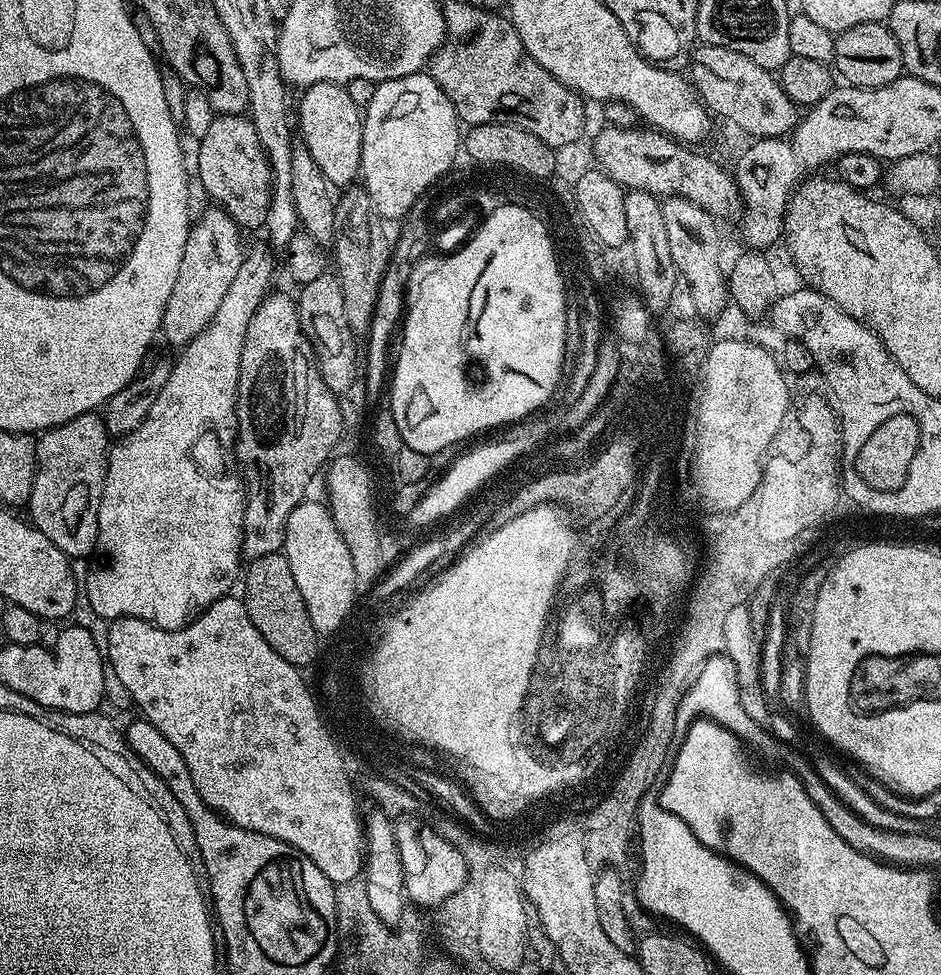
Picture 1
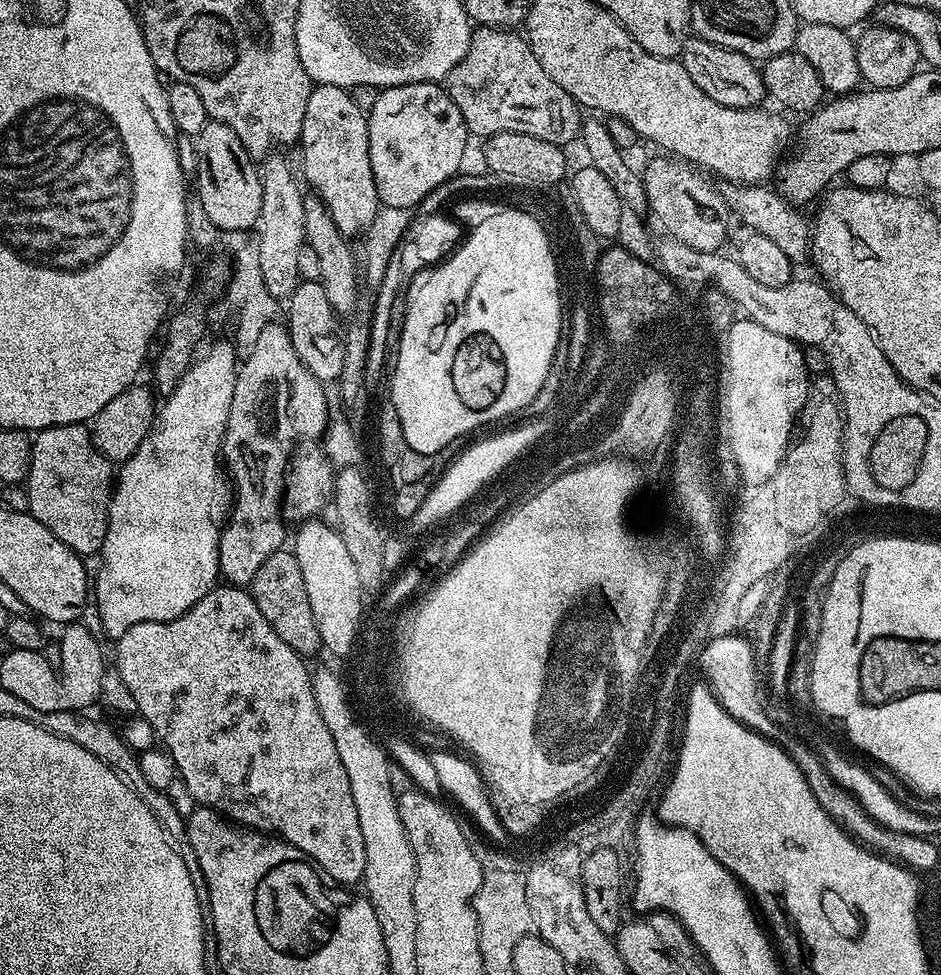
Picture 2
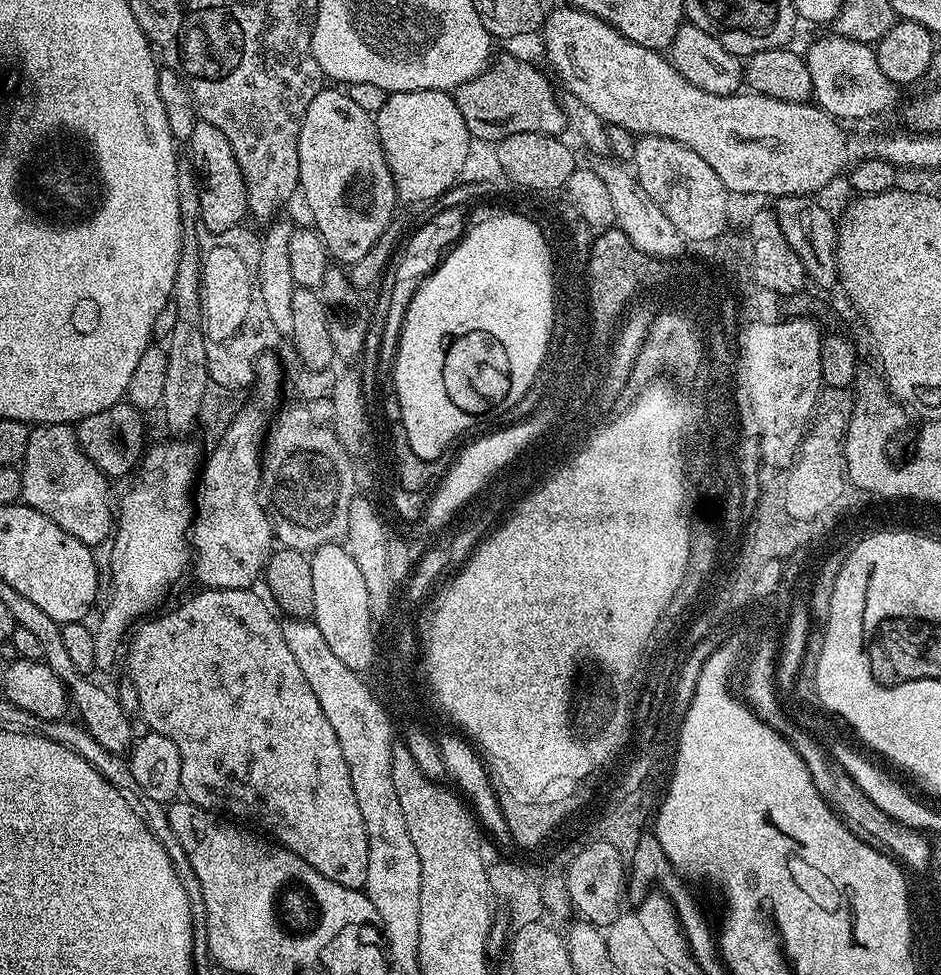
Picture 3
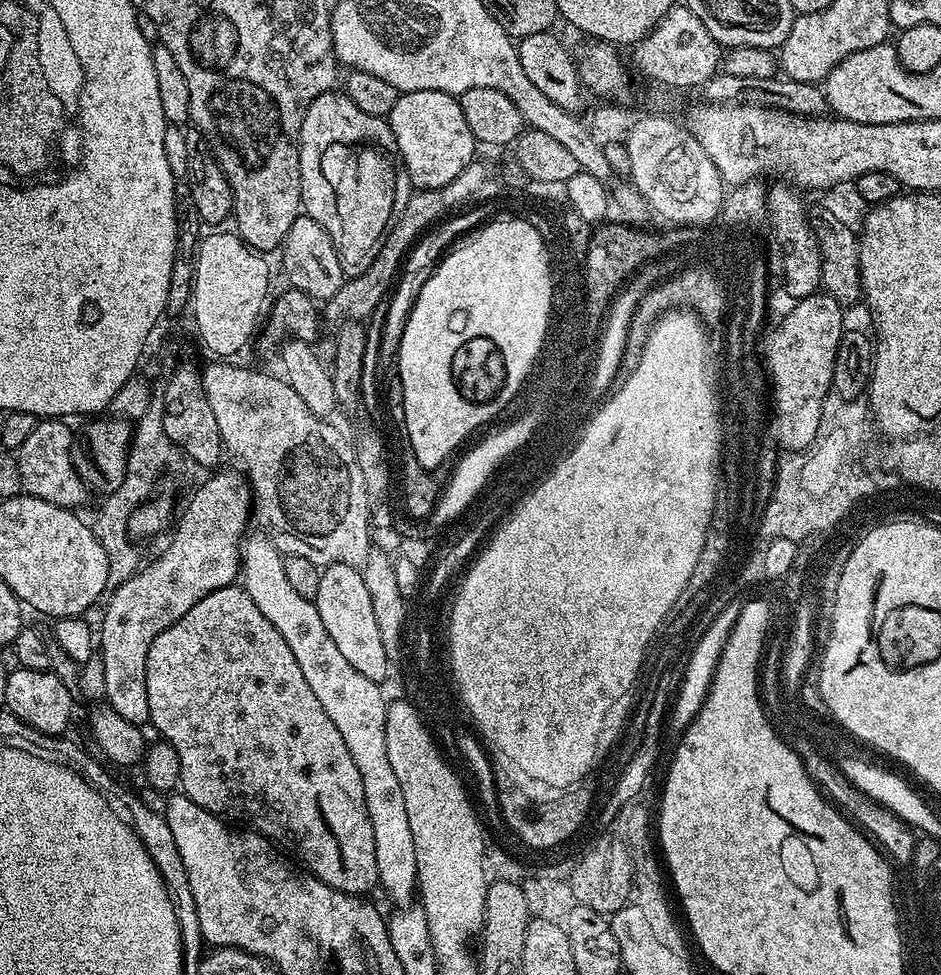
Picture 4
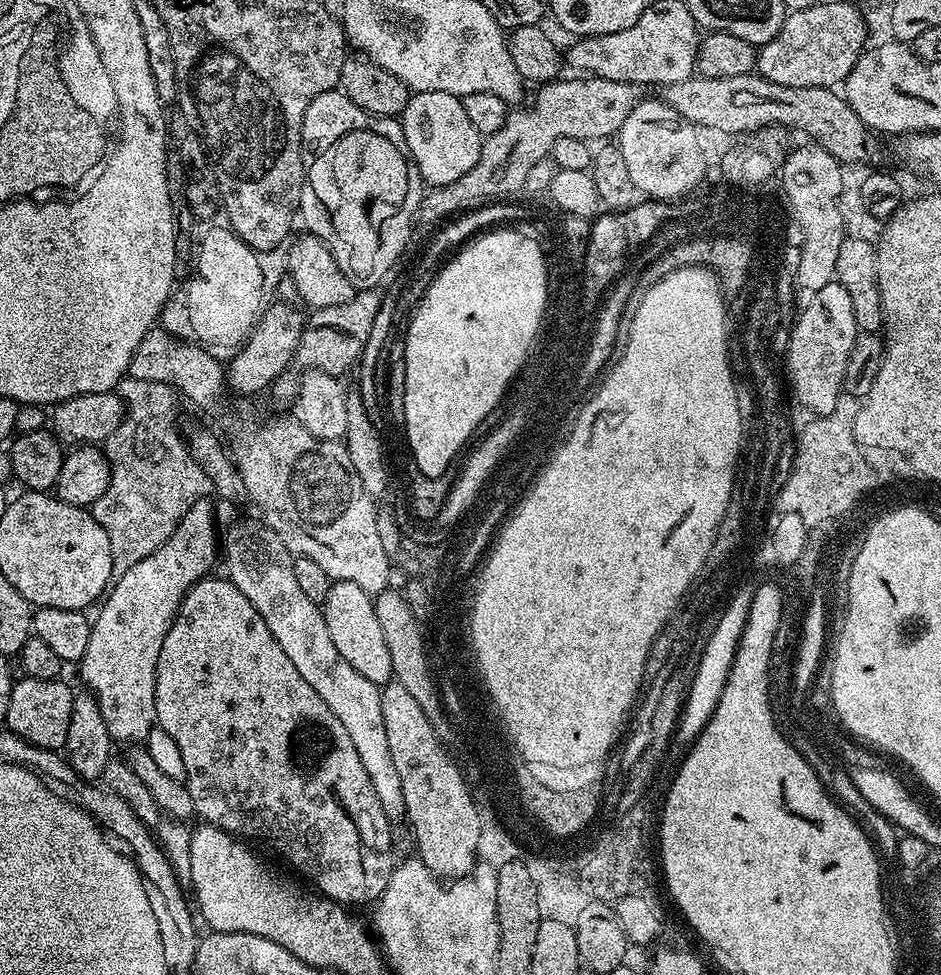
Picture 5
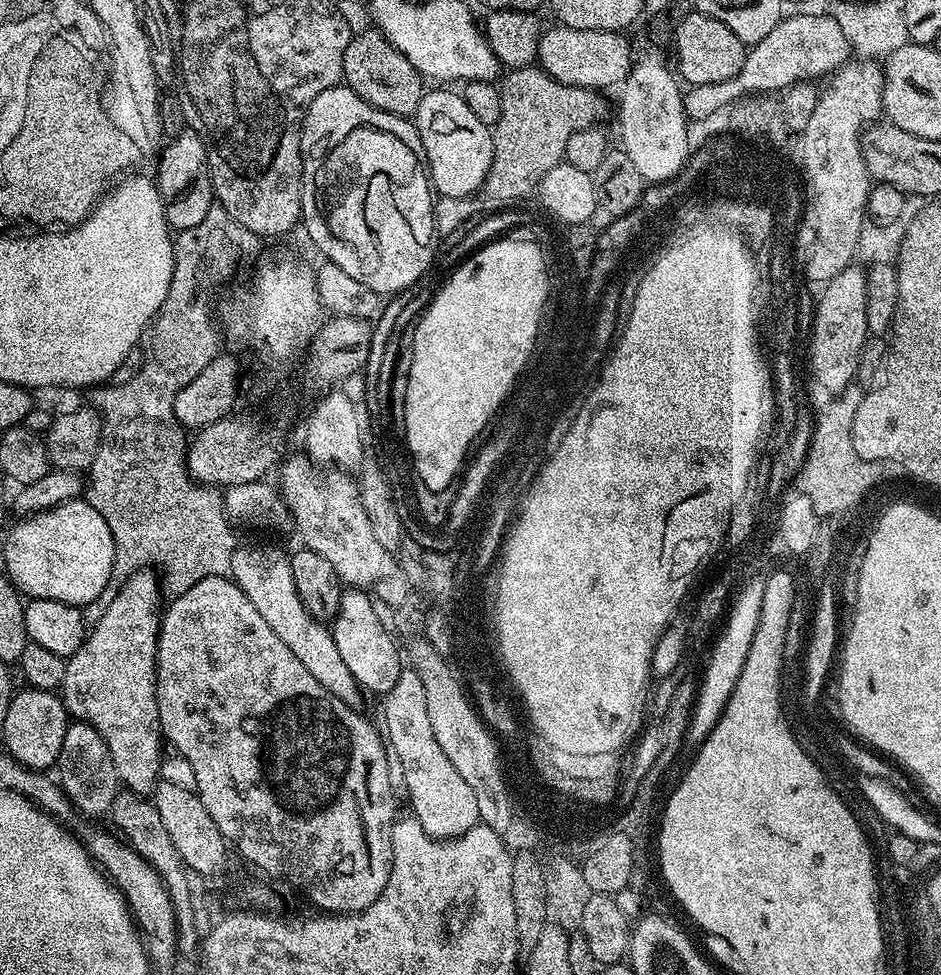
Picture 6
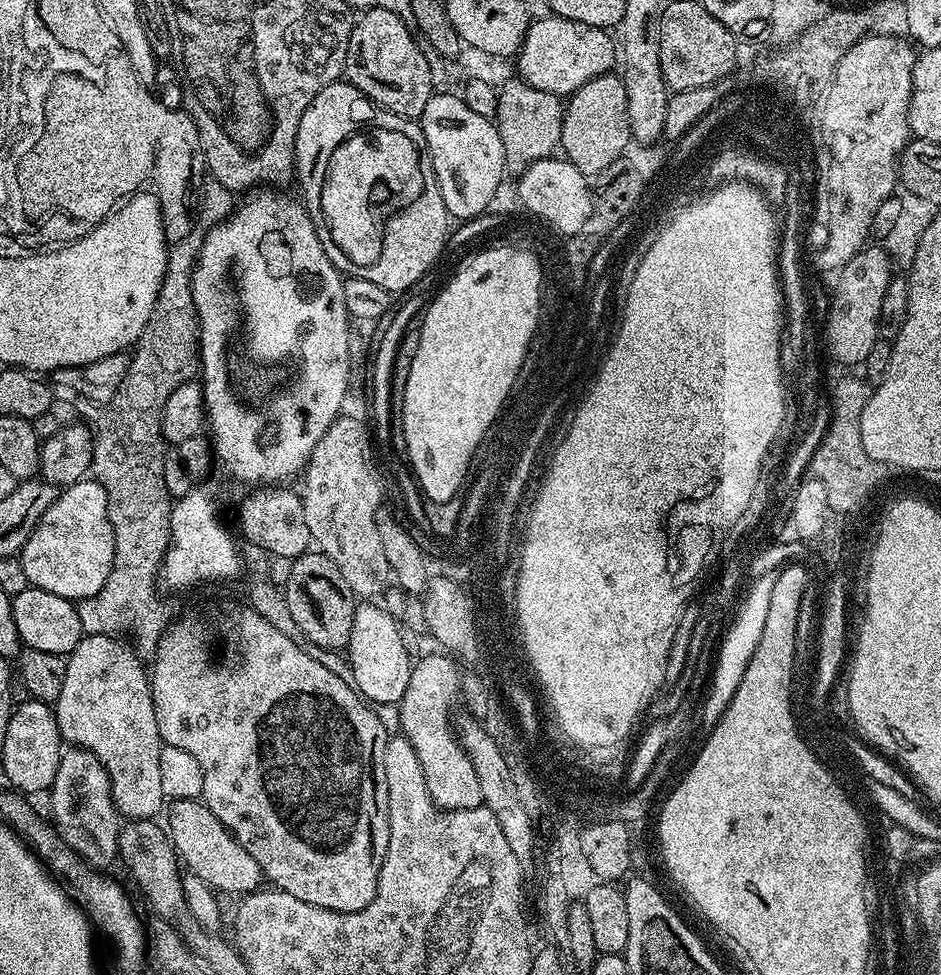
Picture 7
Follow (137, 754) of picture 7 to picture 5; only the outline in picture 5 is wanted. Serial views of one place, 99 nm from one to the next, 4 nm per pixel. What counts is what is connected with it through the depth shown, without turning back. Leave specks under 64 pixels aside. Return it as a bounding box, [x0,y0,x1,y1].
[78,498,218,746]

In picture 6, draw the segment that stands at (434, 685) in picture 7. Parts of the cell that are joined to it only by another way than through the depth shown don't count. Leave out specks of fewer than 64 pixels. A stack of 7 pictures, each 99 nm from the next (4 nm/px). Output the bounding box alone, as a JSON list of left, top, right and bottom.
[383,668,480,840]

